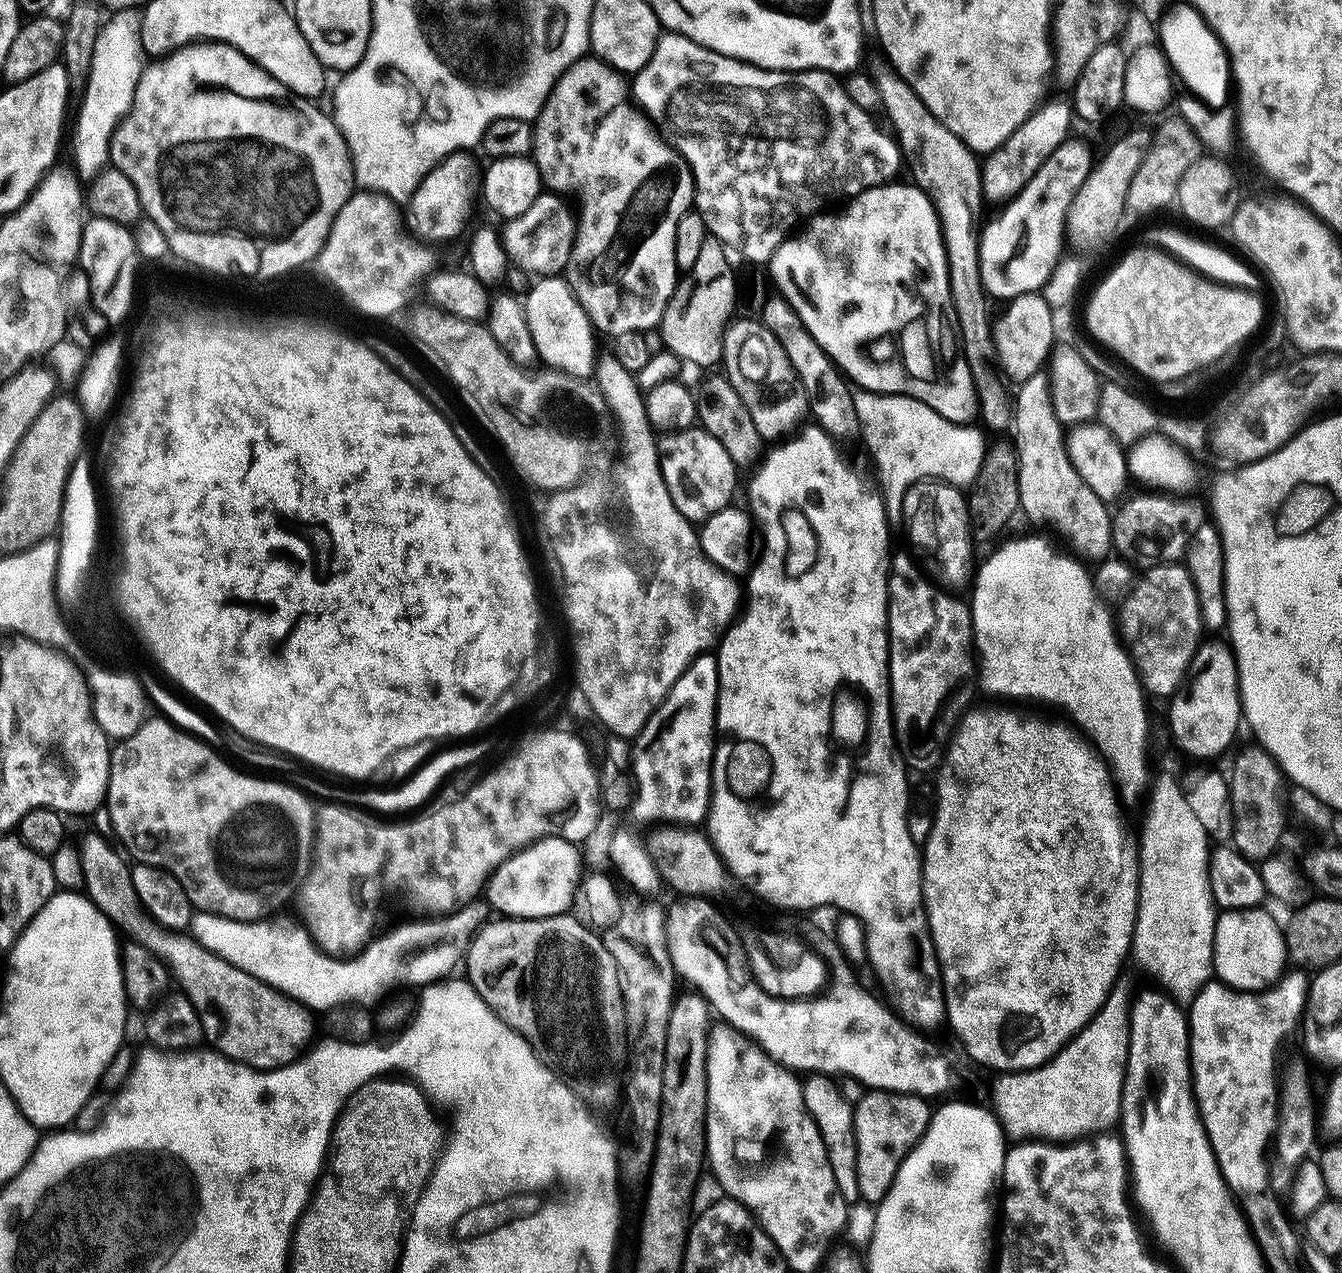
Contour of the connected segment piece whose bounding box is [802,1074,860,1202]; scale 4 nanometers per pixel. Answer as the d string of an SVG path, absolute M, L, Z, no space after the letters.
M808 1074L803 1077L802 1083L804 1086L802 1098L806 1102L806 1110L812 1115L818 1126L818 1134L822 1134L822 1142L826 1146L826 1154L830 1158L830 1170L834 1170L836 1190L846 1201L859 1201L854 1104L842 1096L839 1083L831 1075Z

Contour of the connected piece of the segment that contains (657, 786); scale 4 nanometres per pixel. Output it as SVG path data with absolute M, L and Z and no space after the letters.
M705 654L693 660L670 693L676 703L672 717L664 729L636 756L634 771L634 803L631 814L640 820L675 822L680 826L696 826L708 815L712 799L712 755L716 752L716 699L718 670L715 655Z

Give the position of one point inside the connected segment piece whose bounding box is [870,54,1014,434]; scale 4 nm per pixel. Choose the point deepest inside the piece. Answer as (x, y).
(948, 172)

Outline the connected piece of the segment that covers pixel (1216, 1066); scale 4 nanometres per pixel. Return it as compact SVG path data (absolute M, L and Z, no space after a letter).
M1289 971L1279 983L1269 987L1267 990L1261 991L1259 995L1250 992L1236 991L1236 989L1229 988L1227 984L1221 982L1209 982L1204 985L1204 989L1200 991L1196 999L1192 1001L1190 1011L1187 1013L1190 1055L1192 1057L1192 1091L1196 1098L1196 1107L1199 1108L1204 1128L1208 1131L1208 1141L1216 1155L1220 1172L1224 1175L1224 1180L1228 1183L1233 1193L1253 1191L1258 1186L1266 1183L1266 1177L1264 1177L1264 1151L1266 1151L1267 1148L1269 1151L1270 1141L1273 1139L1278 1105L1278 1063L1276 1064L1276 1047L1279 1046L1280 1039L1283 1038L1284 1032L1290 1031L1295 1024L1297 1027L1298 1021L1301 1019L1304 1011L1304 1002L1308 999L1308 986L1310 983L1309 977L1305 975L1303 971L1292 971L1296 972L1290 973L1291 971Z

